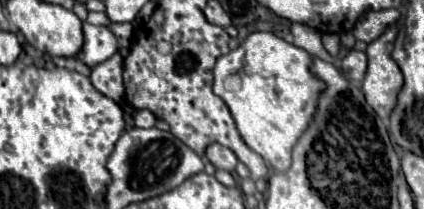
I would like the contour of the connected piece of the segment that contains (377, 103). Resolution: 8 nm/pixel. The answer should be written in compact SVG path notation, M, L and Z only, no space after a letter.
M391 25L379 39L371 41L369 47L367 47L367 75L365 75L363 83L361 83L361 89L363 89L363 93L365 93L367 103L375 109L375 113L377 113L381 119L387 119L387 117L389 117L391 109L395 107L397 93L399 93L401 87L403 87L403 73L401 73L399 65L395 63L395 59L391 57L395 37L397 37L397 27Z

